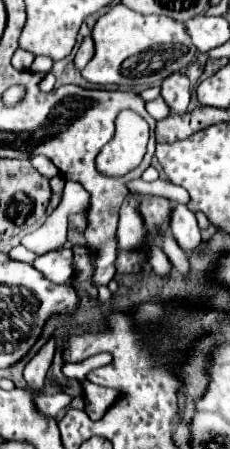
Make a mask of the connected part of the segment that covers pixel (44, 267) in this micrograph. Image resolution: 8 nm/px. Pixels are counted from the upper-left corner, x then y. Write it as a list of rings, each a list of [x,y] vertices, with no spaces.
[[[56,249],[46,255],[40,255],[32,263],[46,279],[58,285],[70,285],[76,277],[74,269],[74,251],[72,249]]]

